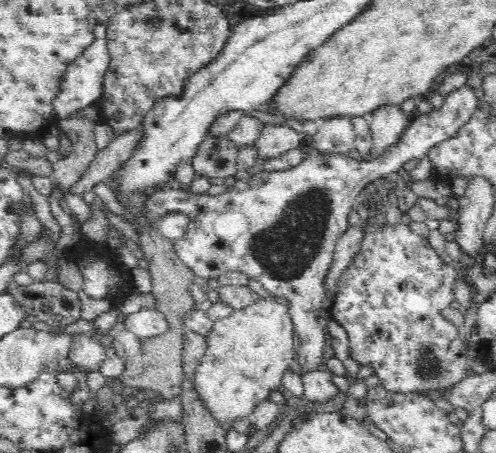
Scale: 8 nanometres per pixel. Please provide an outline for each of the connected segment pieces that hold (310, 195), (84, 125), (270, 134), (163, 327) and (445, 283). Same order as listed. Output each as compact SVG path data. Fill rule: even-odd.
M463 85L462 87L450 92L446 96L444 103L440 108L427 114L416 113L411 118L406 130L404 130L402 138L400 138L400 140L394 144L394 146L390 146L390 148L388 148L388 152L386 152L386 156L384 156L384 158L378 158L378 160L366 159L357 161L346 154L317 154L315 150L310 149L307 155L304 155L302 162L298 164L298 166L294 166L286 170L276 170L274 172L266 172L263 170L252 176L246 174L242 178L238 179L234 186L228 187L222 194L191 194L190 192L184 191L184 188L154 191L150 194L150 200L146 202L146 215L148 215L152 221L158 221L158 219L161 219L162 217L174 212L188 217L186 232L182 238L174 240L174 250L176 253L178 253L178 256L184 262L184 265L187 268L193 270L196 277L206 279L209 282L214 282L218 279L218 276L224 274L224 272L228 272L229 270L237 270L243 274L246 274L249 280L253 280L262 284L262 287L264 287L265 293L267 293L267 295L286 299L289 302L290 313L294 322L294 329L296 330L296 334L298 334L300 337L300 350L296 354L295 368L298 373L316 370L319 368L320 364L324 362L324 346L325 341L328 339L326 327L321 326L320 322L318 322L318 310L323 308L322 303L325 299L327 299L327 279L329 278L329 273L331 272L331 269L334 265L333 259L334 252L336 251L336 244L338 239L349 228L348 224L350 224L350 220L348 220L348 216L350 216L350 210L352 210L353 199L356 198L356 196L358 196L362 190L366 189L377 178L386 177L386 175L390 174L390 172L398 172L398 169L402 167L405 162L420 159L427 154L430 148L434 148L437 144L440 144L445 140L454 138L454 136L458 134L458 130L460 130L462 126L466 126L466 124L468 124L468 122L470 122L472 119L474 112L477 110L477 100L478 97L476 97L476 94L474 93L474 88L470 87L469 85Z
M76 113L66 119L58 120L58 128L61 132L73 130L78 134L78 140L72 143L73 148L68 156L53 164L54 172L49 179L54 187L69 190L82 180L84 172L88 170L90 162L96 158L98 152L94 142L94 126L92 119Z
M264 124L258 140L253 144L260 160L278 158L288 150L300 148L302 136L286 124Z
M156 308L142 309L135 314L128 314L124 324L126 330L133 332L139 338L153 338L170 332L170 322L166 314Z
M369 219L364 223L364 242L352 263L337 282L330 317L347 331L349 355L360 365L372 366L382 387L392 392L420 393L439 398L439 392L463 380L470 369L470 359L462 332L442 317L442 310L455 301L454 285L462 276L461 266L446 264L428 239L414 233L406 223L380 226Z

